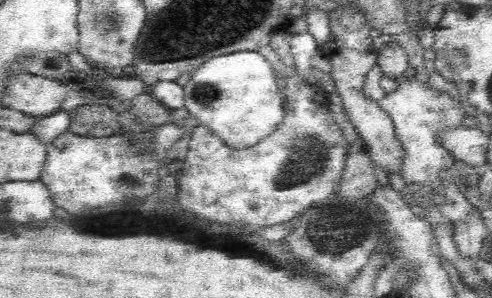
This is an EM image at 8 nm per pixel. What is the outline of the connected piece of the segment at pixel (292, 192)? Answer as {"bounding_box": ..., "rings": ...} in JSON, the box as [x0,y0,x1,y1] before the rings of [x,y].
{"bounding_box":[176,31,348,227],"rings":[[[278,31],[270,41],[285,71],[281,78],[286,100],[282,123],[256,145],[243,148],[228,146],[206,125],[196,126],[188,134],[186,158],[176,175],[177,205],[220,224],[263,227],[286,223],[336,191],[346,167],[348,143],[328,109],[328,95],[295,71],[289,44],[292,36]]]}

